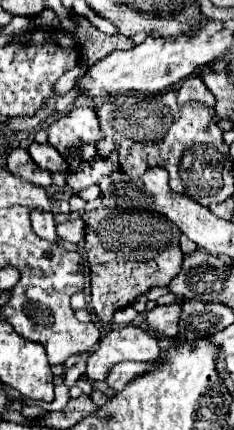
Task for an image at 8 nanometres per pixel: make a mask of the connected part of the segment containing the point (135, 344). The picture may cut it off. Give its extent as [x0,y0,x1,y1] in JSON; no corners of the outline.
[86,325,160,381]

